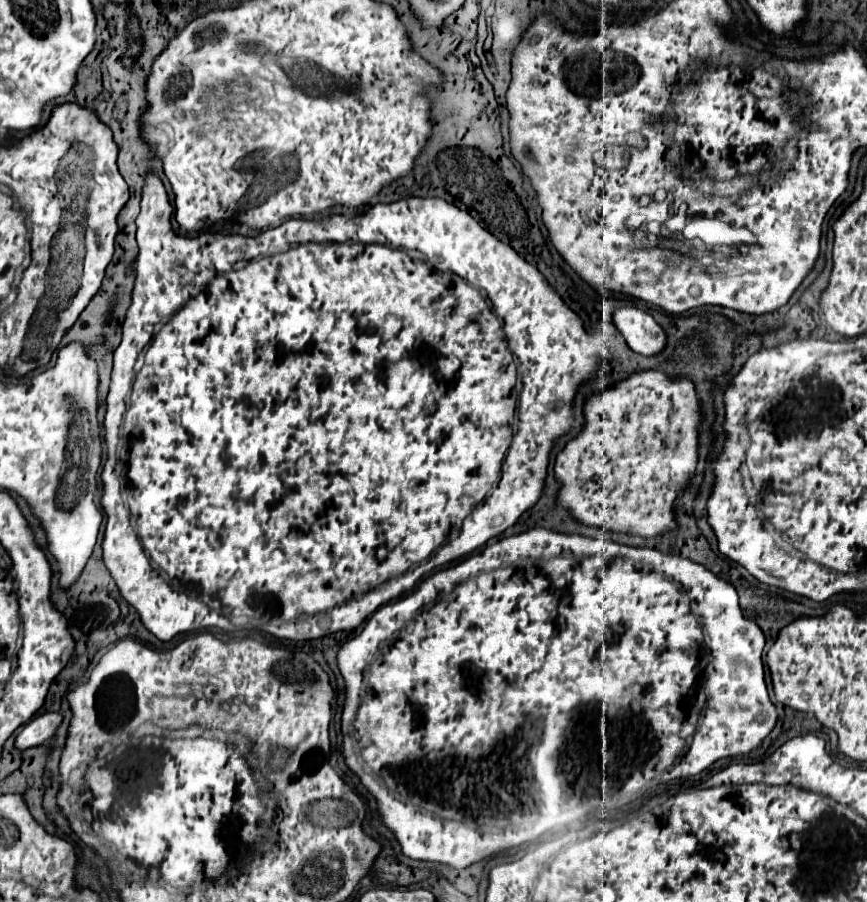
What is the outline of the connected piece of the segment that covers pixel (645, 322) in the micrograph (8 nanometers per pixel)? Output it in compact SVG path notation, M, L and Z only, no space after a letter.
M637 307L615 309L613 323L619 329L619 333L625 337L627 345L641 355L655 355L665 347L663 329L649 313Z

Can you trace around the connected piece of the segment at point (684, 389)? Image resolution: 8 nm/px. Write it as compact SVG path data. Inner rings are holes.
M643 371L643 373L633 373L625 379L621 379L619 383L615 383L613 387L589 395L585 399L585 407L583 407L583 415L585 415L585 425L581 429L581 433L577 437L573 437L571 441L567 441L563 445L563 449L557 453L555 459L555 479L561 483L559 493L557 493L557 505L565 507L573 519L581 521L583 525L595 525L595 527L603 527L607 531L613 533L627 533L627 535L639 535L643 539L653 539L653 537L661 537L667 531L673 531L679 527L677 517L675 517L675 499L685 491L685 487L691 483L691 479L695 477L695 467L697 467L697 451L699 451L699 425L705 421L705 415L701 411L701 403L699 403L699 395L697 395L697 387L691 383L689 377L669 377L665 373L659 371Z

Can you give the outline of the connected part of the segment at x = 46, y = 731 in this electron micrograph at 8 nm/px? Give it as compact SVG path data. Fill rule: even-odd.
M43 713L43 715L35 717L15 737L15 749L25 751L29 747L37 747L37 745L45 743L47 739L53 737L53 733L59 727L59 723L61 723L61 715L59 713Z

